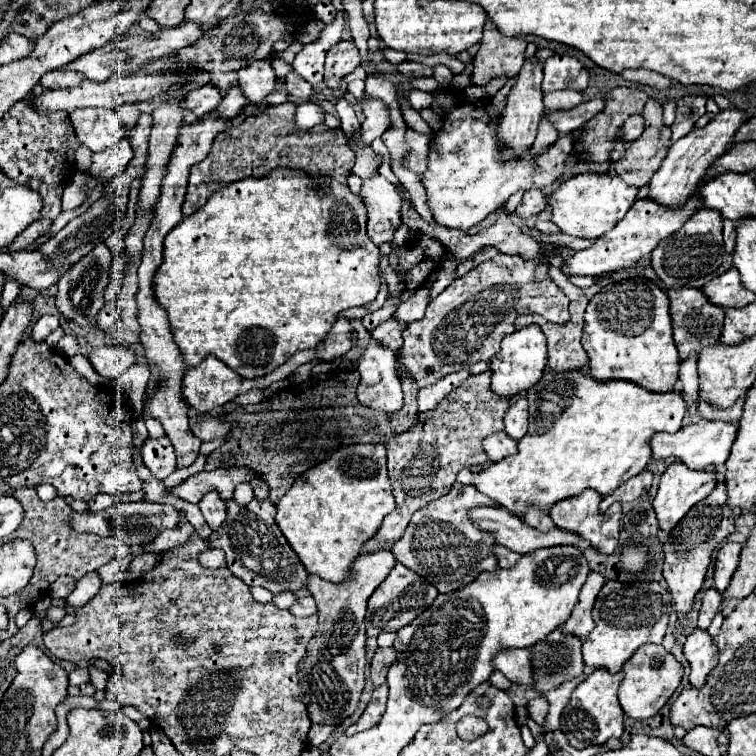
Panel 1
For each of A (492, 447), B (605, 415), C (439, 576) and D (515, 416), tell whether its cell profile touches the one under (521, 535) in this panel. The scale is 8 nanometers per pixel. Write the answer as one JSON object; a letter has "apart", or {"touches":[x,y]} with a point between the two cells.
{"A":"apart","B":{"touches":[510,511]},"C":{"touches":[478,524]},"D":"apart"}

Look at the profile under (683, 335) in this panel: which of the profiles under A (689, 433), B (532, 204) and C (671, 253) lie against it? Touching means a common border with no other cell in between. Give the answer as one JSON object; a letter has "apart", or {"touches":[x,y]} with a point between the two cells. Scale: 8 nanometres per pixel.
{"A":"apart","B":"apart","C":{"touches":[685,286]}}

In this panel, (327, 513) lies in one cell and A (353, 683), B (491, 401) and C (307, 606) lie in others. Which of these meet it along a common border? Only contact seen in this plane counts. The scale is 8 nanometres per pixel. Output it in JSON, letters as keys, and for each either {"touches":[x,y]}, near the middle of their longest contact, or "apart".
{"A":{"touches":[341,579]},"B":{"touches":[391,492]},"C":"apart"}

